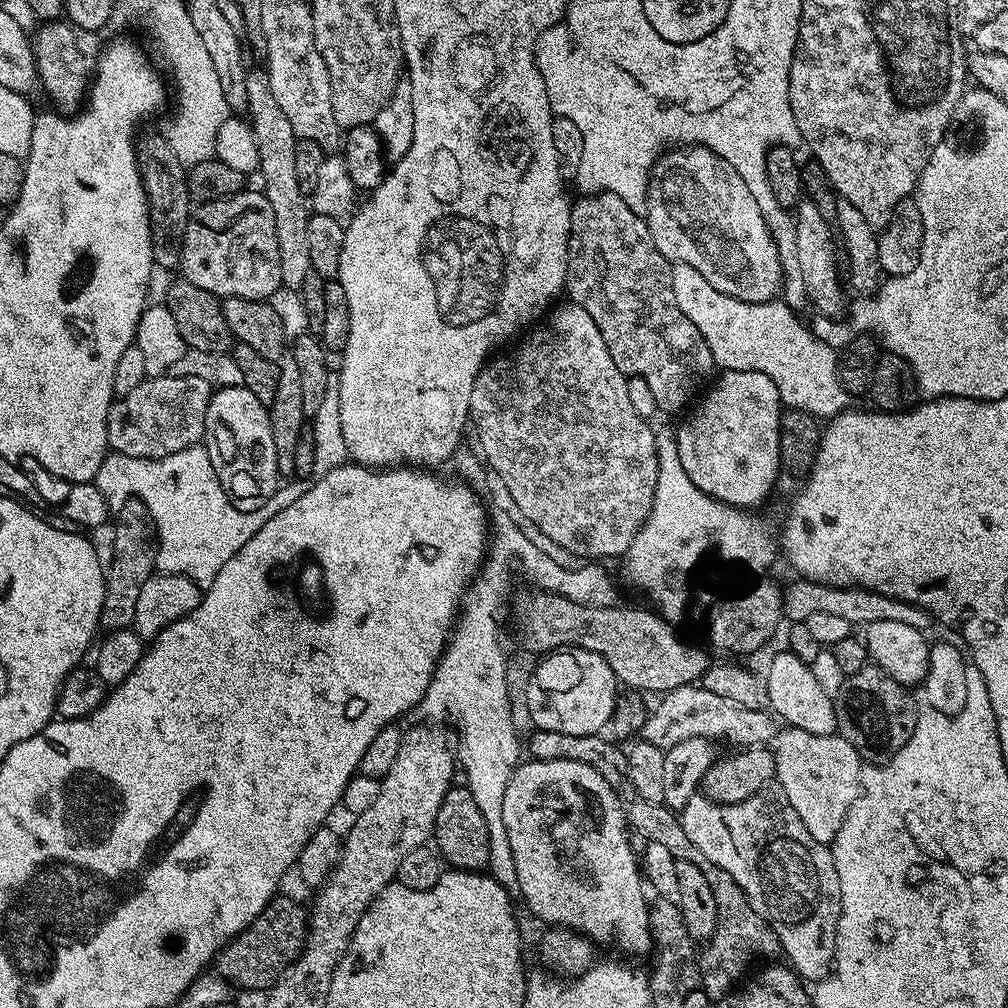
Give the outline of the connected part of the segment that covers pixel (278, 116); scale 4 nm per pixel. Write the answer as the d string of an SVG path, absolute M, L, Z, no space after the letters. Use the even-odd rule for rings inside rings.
M249 71L246 78L247 119L252 125L254 142L258 142L260 166L258 176L264 179L262 191L274 210L274 226L278 238L278 262L282 266L282 285L285 289L303 289L304 279L313 275L310 266L310 249L306 235L306 222L310 215L310 204L306 199L305 189L298 182L298 173L294 170L294 150L298 139L290 126L290 118L282 114L274 94L268 85L267 75L263 71Z

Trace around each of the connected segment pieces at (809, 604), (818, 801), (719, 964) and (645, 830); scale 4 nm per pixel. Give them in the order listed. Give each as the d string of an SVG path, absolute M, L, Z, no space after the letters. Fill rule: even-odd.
M805 580L795 581L784 592L784 615L789 621L803 622L810 618L810 614L834 614L854 626L867 626L874 622L902 622L906 626L914 626L921 630L927 629L930 617L922 608L915 604L907 604L904 600L892 600L877 592L870 592L867 588L832 588L829 584Z
M787 726L781 729L781 732L777 736L775 733L774 736L776 780L781 788L779 791L784 799L790 802L790 806L798 810L798 818L802 818L806 830L810 830L810 838L814 838L819 844L831 845L854 798L862 791L862 761L858 750L854 750L854 746L850 746L850 742L846 742L846 738L839 734L819 736L818 734L806 734L806 730Z
M705 863L703 869L706 882L710 882L710 890L714 890L718 922L712 939L703 945L704 952L702 948L698 956L698 984L712 1001L718 1002L733 991L734 985L741 979L739 976L744 972L744 956L750 955L755 948L773 947L776 944L776 935L761 921L760 914L753 911L731 876L727 876L721 868L710 863Z
M533 731L533 736L526 740L526 752L534 760L573 760L589 764L606 782L610 782L610 790L618 798L618 802L624 811L624 818L628 822L628 827L633 833L641 836L641 841L658 842L661 846L666 846L670 854L677 858L685 855L684 848L689 847L688 839L684 833L684 828L680 825L677 813L671 808L664 807L663 804L651 804L646 802L646 798L640 797L638 790L634 790L632 783L628 781L628 757L625 749L619 743L607 740L604 735L597 734L562 734L561 732L541 732Z

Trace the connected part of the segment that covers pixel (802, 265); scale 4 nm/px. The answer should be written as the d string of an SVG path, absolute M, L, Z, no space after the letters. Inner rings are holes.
M807 198L801 199L794 209L794 256L795 252L796 268L800 271L800 280L804 283L804 292L809 302L824 316L840 316L843 312L845 315L845 285L842 283L841 269L840 272L836 269L838 244L834 239L834 228L830 221L822 218L816 203Z

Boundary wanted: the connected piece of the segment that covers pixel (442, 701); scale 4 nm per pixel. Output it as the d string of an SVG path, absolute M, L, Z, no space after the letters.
M479 575L467 585L458 619L436 661L436 675L420 700L418 712L428 720L449 720L456 724L460 749L455 749L454 756L459 771L464 771L463 783L470 790L474 802L478 802L478 810L486 820L490 837L487 871L504 885L509 894L516 894L520 891L518 870L514 866L514 854L510 854L506 822L502 822L502 794L506 794L512 772L521 763L522 740L516 737L512 704L508 701L508 664L504 661L502 632L492 632L492 624L502 624L506 616L506 604L498 604L498 608L494 606L494 590L494 578Z

